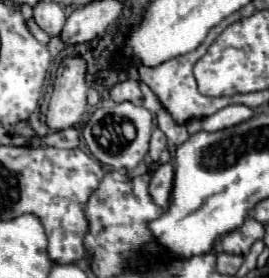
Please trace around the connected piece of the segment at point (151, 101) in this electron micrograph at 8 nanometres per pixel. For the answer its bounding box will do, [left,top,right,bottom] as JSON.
[138,81,162,114]

